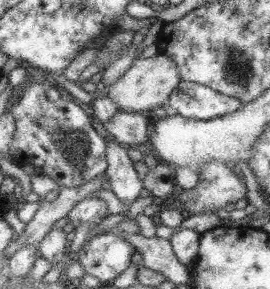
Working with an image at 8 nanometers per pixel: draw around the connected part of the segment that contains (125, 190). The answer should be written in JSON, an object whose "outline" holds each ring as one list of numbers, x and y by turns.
{"outline":[[105,134,105,138,108,142,105,158,108,163,106,174,110,184,109,188,117,198,130,207,144,188,142,180,127,154,127,147,117,142,109,134]]}

